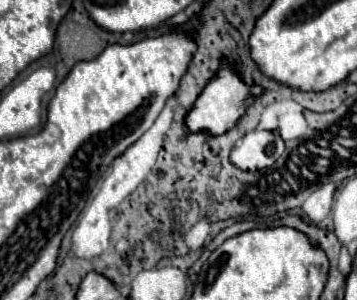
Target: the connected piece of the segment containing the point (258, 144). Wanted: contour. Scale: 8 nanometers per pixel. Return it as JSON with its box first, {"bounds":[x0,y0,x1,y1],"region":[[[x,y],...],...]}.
{"bounds":[231,132,285,172],"region":[[[247,132],[231,150],[231,164],[243,172],[257,172],[275,164],[283,154],[285,142],[275,132]]]}

